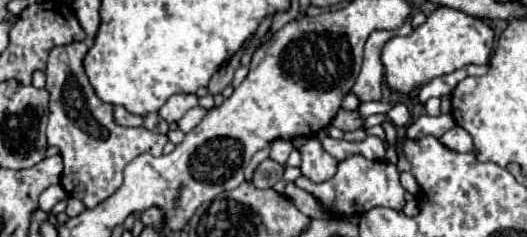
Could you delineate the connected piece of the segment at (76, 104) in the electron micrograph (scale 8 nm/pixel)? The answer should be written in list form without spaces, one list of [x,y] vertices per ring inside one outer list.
[[[69,43],[49,51],[45,69],[45,89],[49,91],[47,141],[61,149],[65,163],[61,185],[65,191],[75,199],[81,199],[85,207],[95,207],[121,187],[123,169],[129,161],[141,153],[161,155],[169,137],[151,133],[143,127],[135,129],[115,125],[113,107],[101,103],[101,99],[93,95],[93,87],[89,87],[89,79],[83,69],[85,51],[89,51],[87,43]]]

